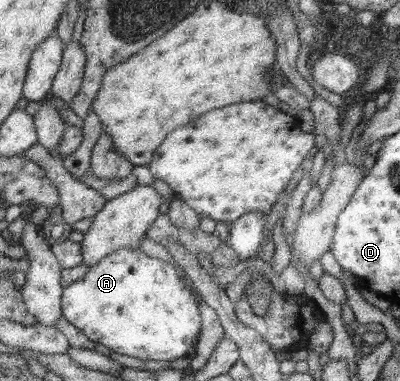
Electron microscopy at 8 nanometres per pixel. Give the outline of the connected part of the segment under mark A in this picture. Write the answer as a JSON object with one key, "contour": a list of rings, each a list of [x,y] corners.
{"contour":[[[122,248],[115,250],[112,254],[106,255],[106,258],[90,267],[90,270],[82,276],[82,278],[63,288],[61,300],[61,316],[63,316],[70,324],[79,328],[90,340],[93,340],[99,348],[106,352],[118,352],[118,354],[126,354],[132,358],[140,358],[140,360],[164,360],[173,361],[187,354],[190,348],[195,347],[200,334],[200,315],[198,312],[198,301],[194,293],[186,286],[186,283],[180,279],[177,270],[173,264],[166,260],[158,258],[150,258],[140,249],[132,250],[131,248]]]}

